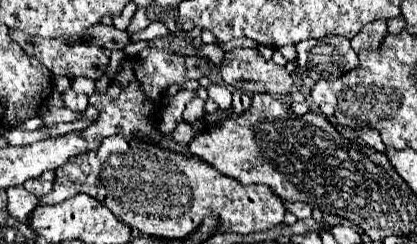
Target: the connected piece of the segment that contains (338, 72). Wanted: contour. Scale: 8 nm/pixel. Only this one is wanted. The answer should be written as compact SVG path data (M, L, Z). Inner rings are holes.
M323 36L299 42L297 62L313 80L335 80L359 66L359 58L349 40L341 36Z

